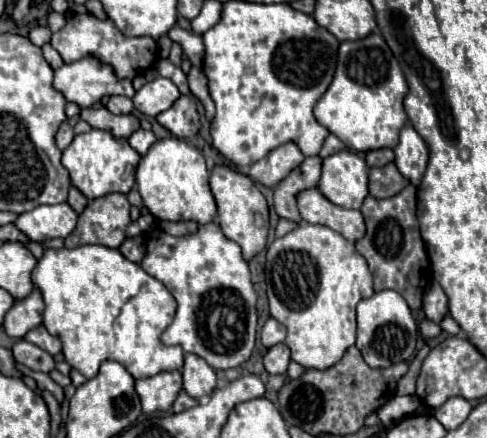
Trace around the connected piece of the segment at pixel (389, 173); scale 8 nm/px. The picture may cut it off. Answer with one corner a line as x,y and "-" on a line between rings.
389,163
381,169
369,169
369,195
377,199
389,199
401,193
409,181
397,171
395,163

